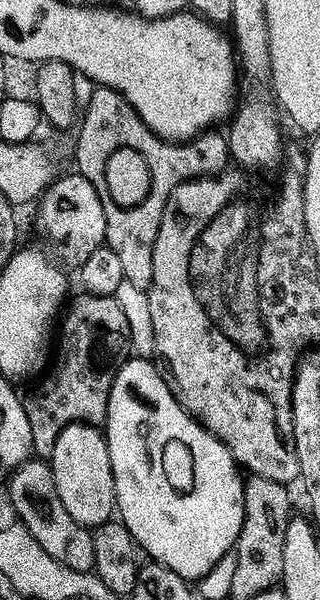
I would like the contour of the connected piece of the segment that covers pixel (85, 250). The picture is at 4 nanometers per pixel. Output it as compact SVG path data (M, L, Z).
M71 171L67 177L59 176L50 182L42 194L38 205L38 221L42 229L55 241L62 245L61 260L67 266L81 267L92 251L104 245L106 224L104 223L104 207L100 203L100 195L96 195L96 187L88 183L82 174Z

